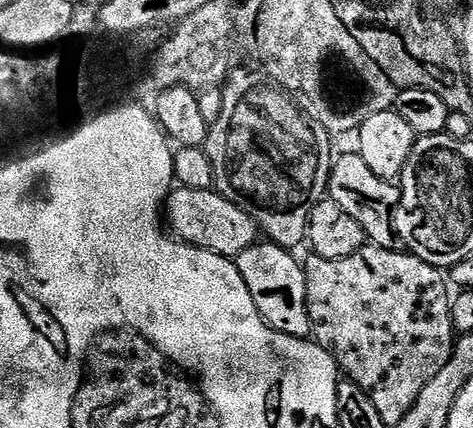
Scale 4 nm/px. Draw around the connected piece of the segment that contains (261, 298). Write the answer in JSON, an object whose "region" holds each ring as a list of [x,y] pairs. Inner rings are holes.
{"region":[[[257,242],[238,254],[234,263],[238,274],[242,274],[242,282],[246,282],[246,290],[250,290],[250,298],[254,298],[254,306],[258,306],[260,317],[275,332],[307,340],[312,334],[312,323],[306,306],[306,274],[303,263],[292,256],[295,255],[287,248],[279,248],[271,242]]]}

